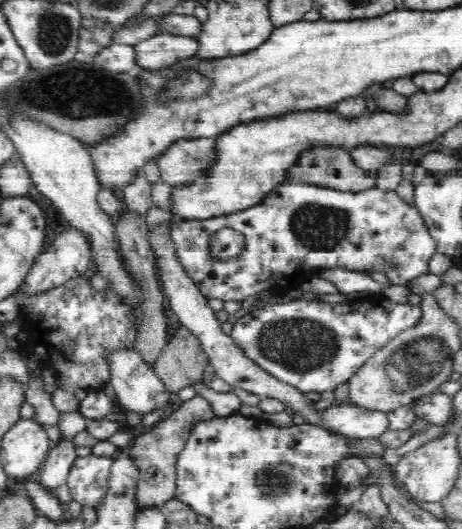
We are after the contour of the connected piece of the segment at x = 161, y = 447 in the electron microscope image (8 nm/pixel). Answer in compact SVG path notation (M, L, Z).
M200 395L184 401L177 410L163 421L157 422L156 426L148 433L144 432L135 439L130 446L125 448L125 452L129 452L129 456L133 458L133 462L139 468L139 479L137 479L137 510L145 506L161 507L166 501L175 496L176 487L176 471L175 463L177 455L184 448L191 429L202 421L213 419L211 404Z

